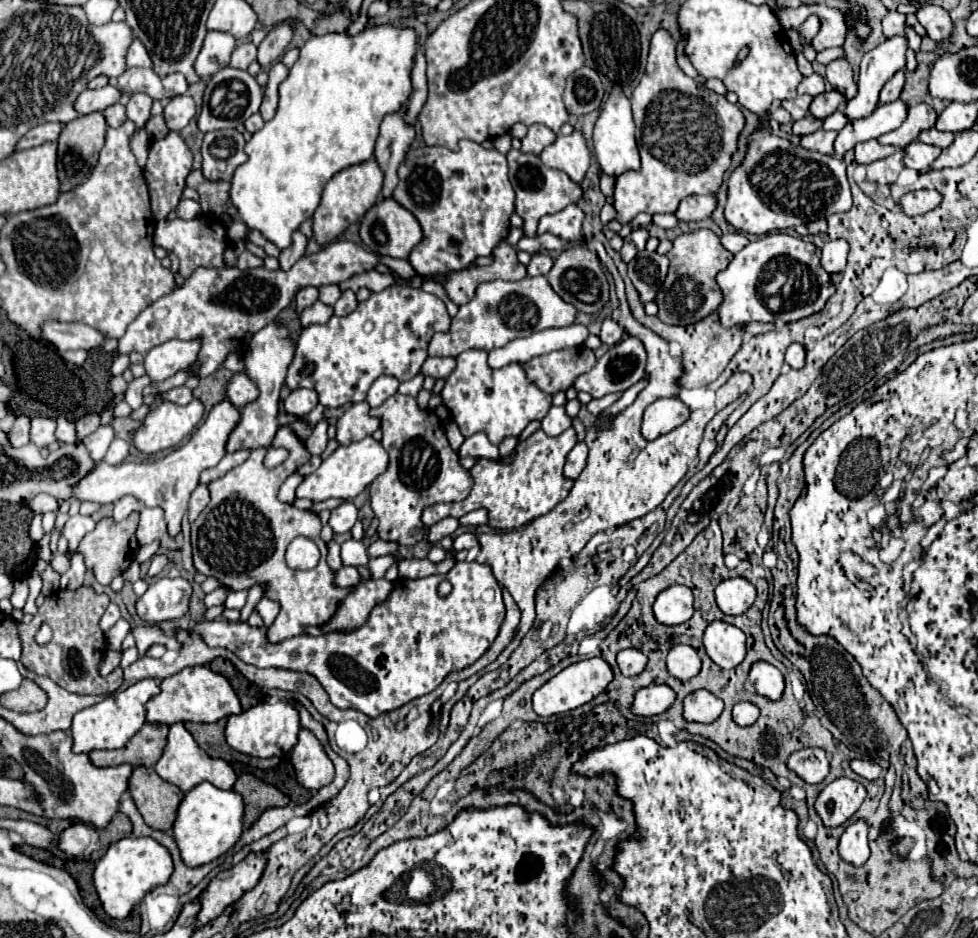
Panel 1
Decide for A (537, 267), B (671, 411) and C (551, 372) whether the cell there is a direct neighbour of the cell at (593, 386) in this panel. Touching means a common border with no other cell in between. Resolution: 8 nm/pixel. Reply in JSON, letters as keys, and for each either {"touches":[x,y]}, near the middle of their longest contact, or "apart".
{"A":"apart","B":"apart","C":{"touches":[583,373]}}

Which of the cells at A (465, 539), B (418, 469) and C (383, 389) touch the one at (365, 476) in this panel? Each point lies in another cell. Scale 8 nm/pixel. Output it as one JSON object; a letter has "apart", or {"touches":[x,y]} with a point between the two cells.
{"A":"apart","B":{"touches":[387,464]},"C":"apart"}

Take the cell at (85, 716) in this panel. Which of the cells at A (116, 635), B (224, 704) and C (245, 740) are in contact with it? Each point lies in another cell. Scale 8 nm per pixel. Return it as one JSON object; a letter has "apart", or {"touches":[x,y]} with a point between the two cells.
{"A":"apart","B":{"touches":[149,699]},"C":"apart"}

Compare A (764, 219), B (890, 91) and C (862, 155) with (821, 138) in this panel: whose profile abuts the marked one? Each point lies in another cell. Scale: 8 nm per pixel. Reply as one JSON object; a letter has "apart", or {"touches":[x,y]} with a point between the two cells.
{"A":{"touches":[814,150]},"B":"apart","C":"apart"}

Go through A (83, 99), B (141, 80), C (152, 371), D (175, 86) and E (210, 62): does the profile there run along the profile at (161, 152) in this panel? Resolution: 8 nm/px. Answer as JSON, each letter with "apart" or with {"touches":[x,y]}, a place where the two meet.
{"A":"apart","B":"apart","C":"apart","D":"apart","E":"apart"}

